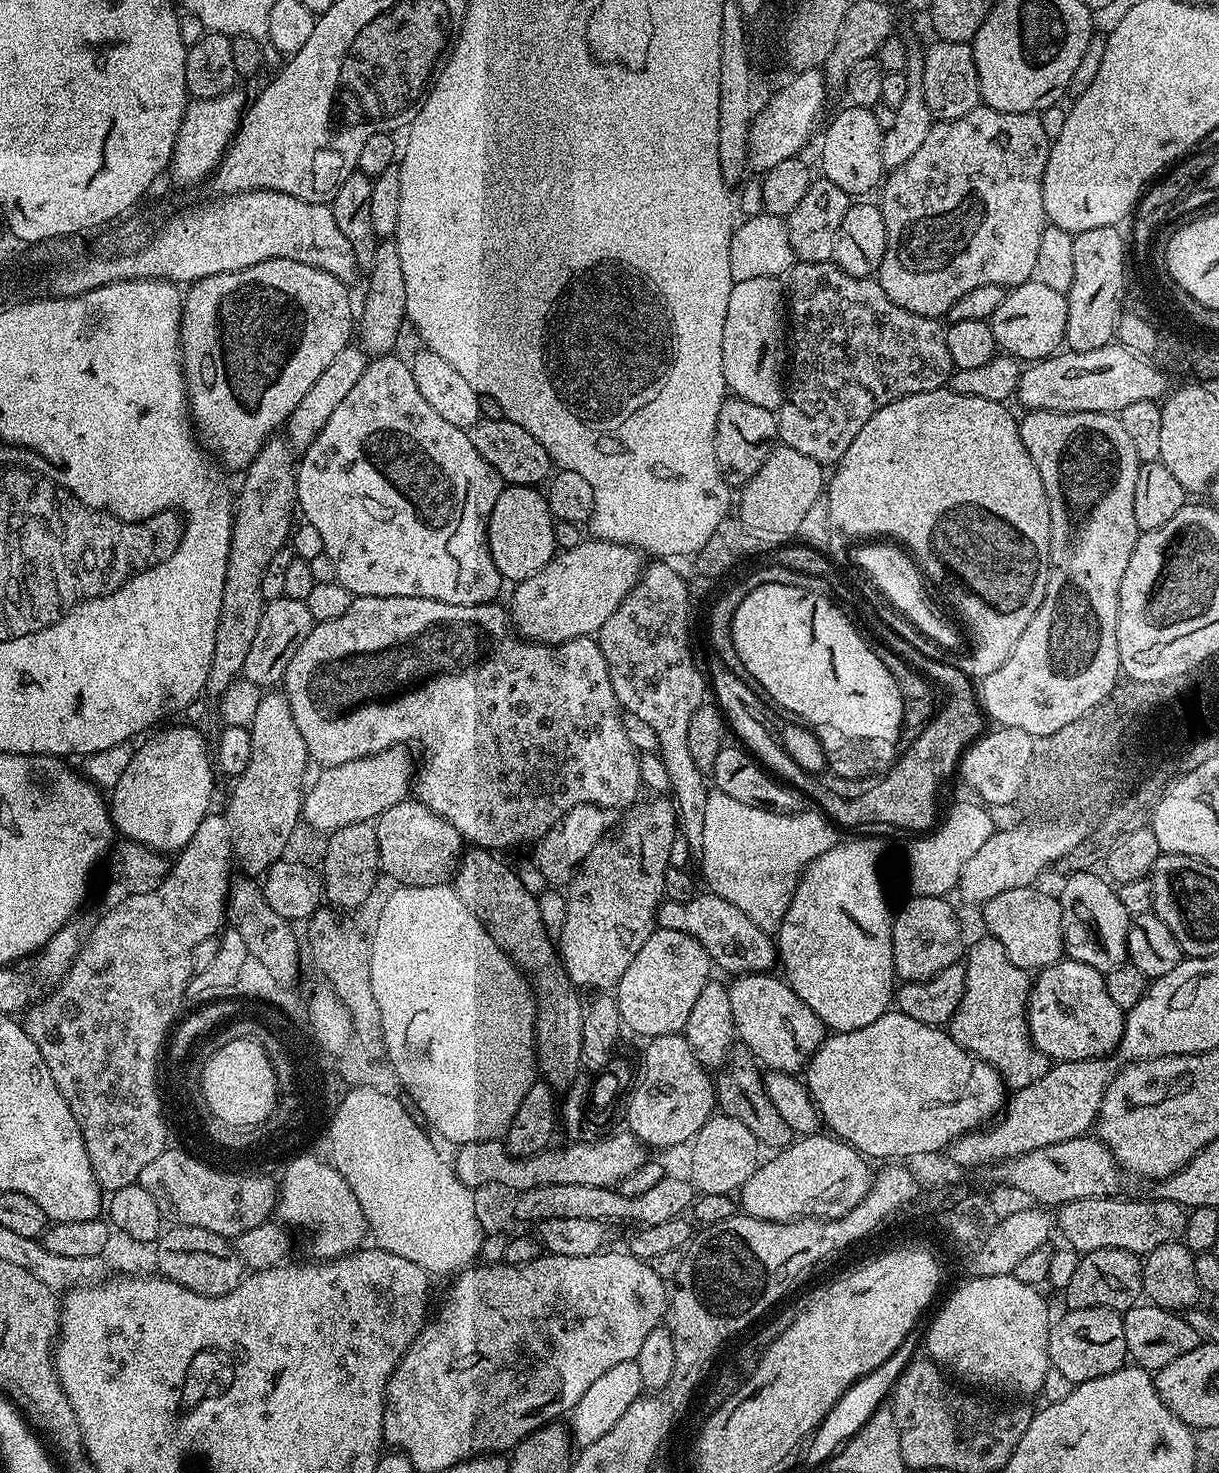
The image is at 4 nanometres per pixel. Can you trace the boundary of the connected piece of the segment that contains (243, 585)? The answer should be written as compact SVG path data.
M273 438L258 450L254 462L243 473L240 497L234 500L230 558L226 566L226 590L222 598L222 614L218 618L218 634L214 634L214 658L210 662L207 695L218 698L244 671L246 653L258 634L262 610L266 603L262 594L262 574L270 566L270 558L288 543L292 532L292 511L297 511L296 470L298 464L287 439Z

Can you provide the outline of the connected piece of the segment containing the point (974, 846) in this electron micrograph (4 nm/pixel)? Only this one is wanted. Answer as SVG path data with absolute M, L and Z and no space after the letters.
M979 803L976 804L954 805L952 813L945 820L943 817L939 821L935 831L917 839L920 841L909 850L908 884L915 895L947 897L955 889L962 874L962 866L966 866L966 862L970 862L970 858L974 858L974 854L982 850L982 842L992 837L994 827L992 828L992 816L988 813L991 811Z

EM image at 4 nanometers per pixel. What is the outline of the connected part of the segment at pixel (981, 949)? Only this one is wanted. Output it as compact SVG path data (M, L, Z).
M981 936L981 940L974 941L969 948L967 945L963 961L966 990L946 1031L971 1056L994 1066L1009 1089L1025 1088L1030 1082L1038 1082L1050 1067L1048 1056L1034 1046L1028 1029L1028 993L1032 991L1033 977L1029 969L1014 966L1014 962L1006 958L1006 950L1002 950L998 938Z

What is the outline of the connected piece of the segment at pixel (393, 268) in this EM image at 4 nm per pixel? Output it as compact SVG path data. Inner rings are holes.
M384 238L374 250L374 262L367 265L368 293L364 296L364 305L358 308L358 343L369 357L387 356L393 351L396 339L400 336L400 327L405 327L406 282L402 279L402 262L398 259L398 246L395 239Z

